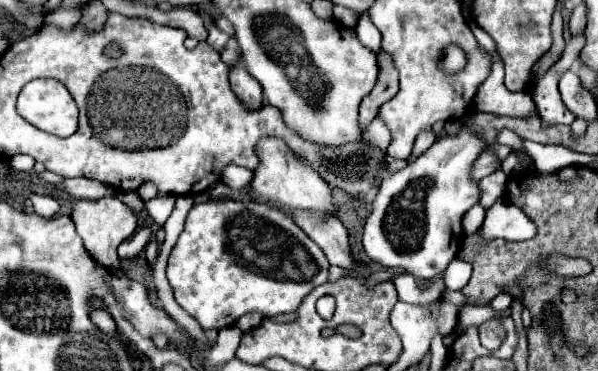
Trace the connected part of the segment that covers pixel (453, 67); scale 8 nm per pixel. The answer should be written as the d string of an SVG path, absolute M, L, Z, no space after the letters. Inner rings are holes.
M450 45L450 47L446 49L444 59L442 59L442 69L444 69L446 73L458 73L460 69L464 69L464 65L466 65L466 55L464 55L464 51L460 51L460 47Z

